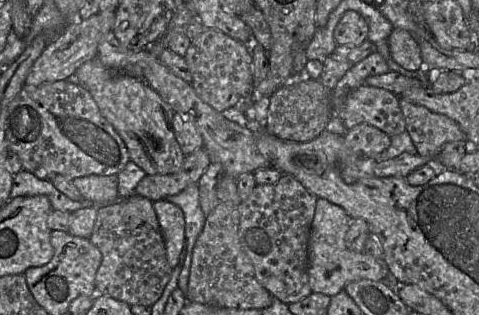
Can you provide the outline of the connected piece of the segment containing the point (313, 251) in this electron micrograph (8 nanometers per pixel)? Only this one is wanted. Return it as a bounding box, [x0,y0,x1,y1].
[308,198,389,297]

